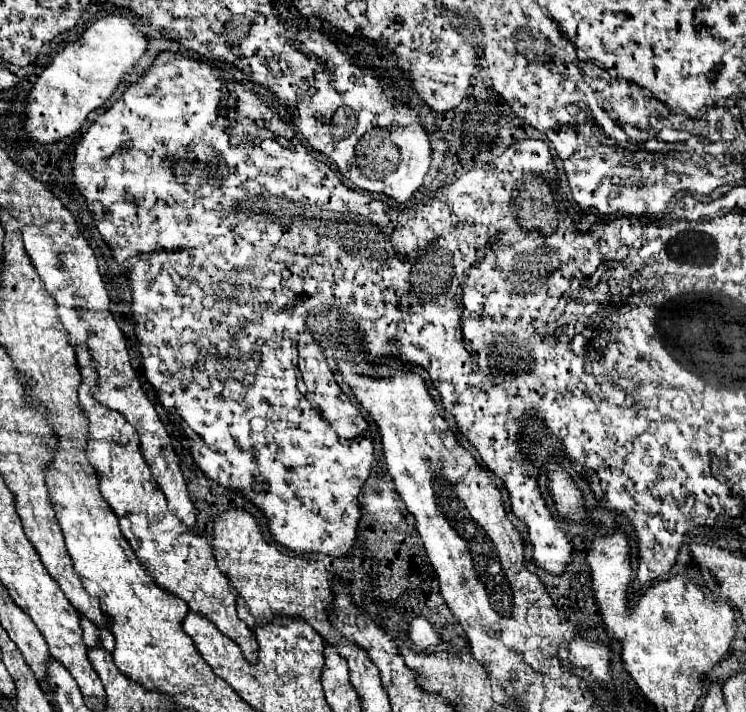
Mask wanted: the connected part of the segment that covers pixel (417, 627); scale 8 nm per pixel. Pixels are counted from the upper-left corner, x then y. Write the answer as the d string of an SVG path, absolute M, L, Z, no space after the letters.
M412 616L408 622L408 638L418 650L428 650L430 646L436 646L442 642L436 628L422 616Z

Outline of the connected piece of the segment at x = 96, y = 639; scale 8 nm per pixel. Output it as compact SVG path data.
M82 616L82 630L84 630L84 642L86 642L88 648L100 646L100 630L98 630L98 626L94 626L84 616Z

